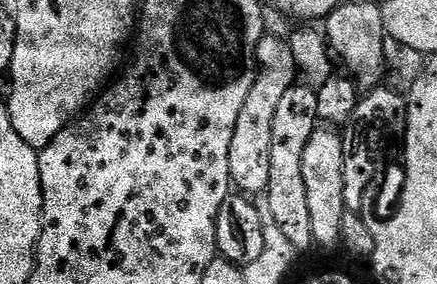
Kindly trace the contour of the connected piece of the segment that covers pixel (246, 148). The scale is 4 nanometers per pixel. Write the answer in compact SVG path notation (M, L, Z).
M266 35L259 39L255 72L251 83L251 92L247 94L247 103L243 103L243 111L239 111L239 119L235 122L235 135L231 139L231 155L229 156L229 180L232 188L241 195L264 194L271 179L271 130L275 123L275 110L283 99L284 93L298 80L295 56L293 56L288 40L283 36Z

